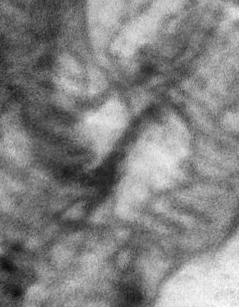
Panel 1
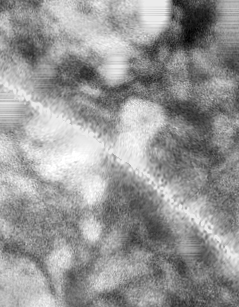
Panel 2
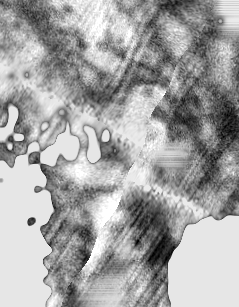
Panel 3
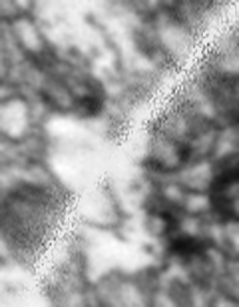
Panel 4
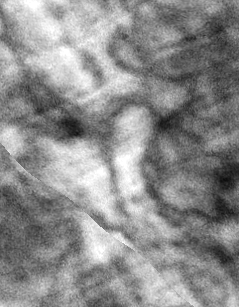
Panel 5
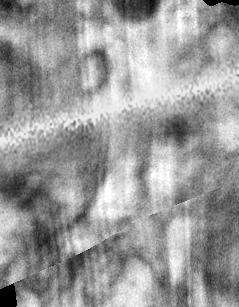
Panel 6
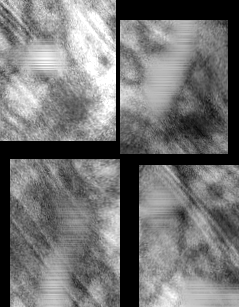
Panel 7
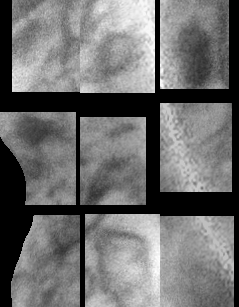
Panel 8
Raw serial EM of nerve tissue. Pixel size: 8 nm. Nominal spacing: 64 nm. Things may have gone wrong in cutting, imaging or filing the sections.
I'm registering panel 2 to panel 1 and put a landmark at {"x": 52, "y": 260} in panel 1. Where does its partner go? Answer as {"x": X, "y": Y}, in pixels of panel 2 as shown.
{"x": 150, "y": 240}

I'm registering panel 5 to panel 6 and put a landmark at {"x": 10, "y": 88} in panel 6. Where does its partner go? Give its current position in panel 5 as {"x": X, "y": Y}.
{"x": 218, "y": 55}

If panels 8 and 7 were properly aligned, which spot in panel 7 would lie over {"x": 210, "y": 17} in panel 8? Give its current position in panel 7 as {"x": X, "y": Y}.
{"x": 36, "y": 7}

